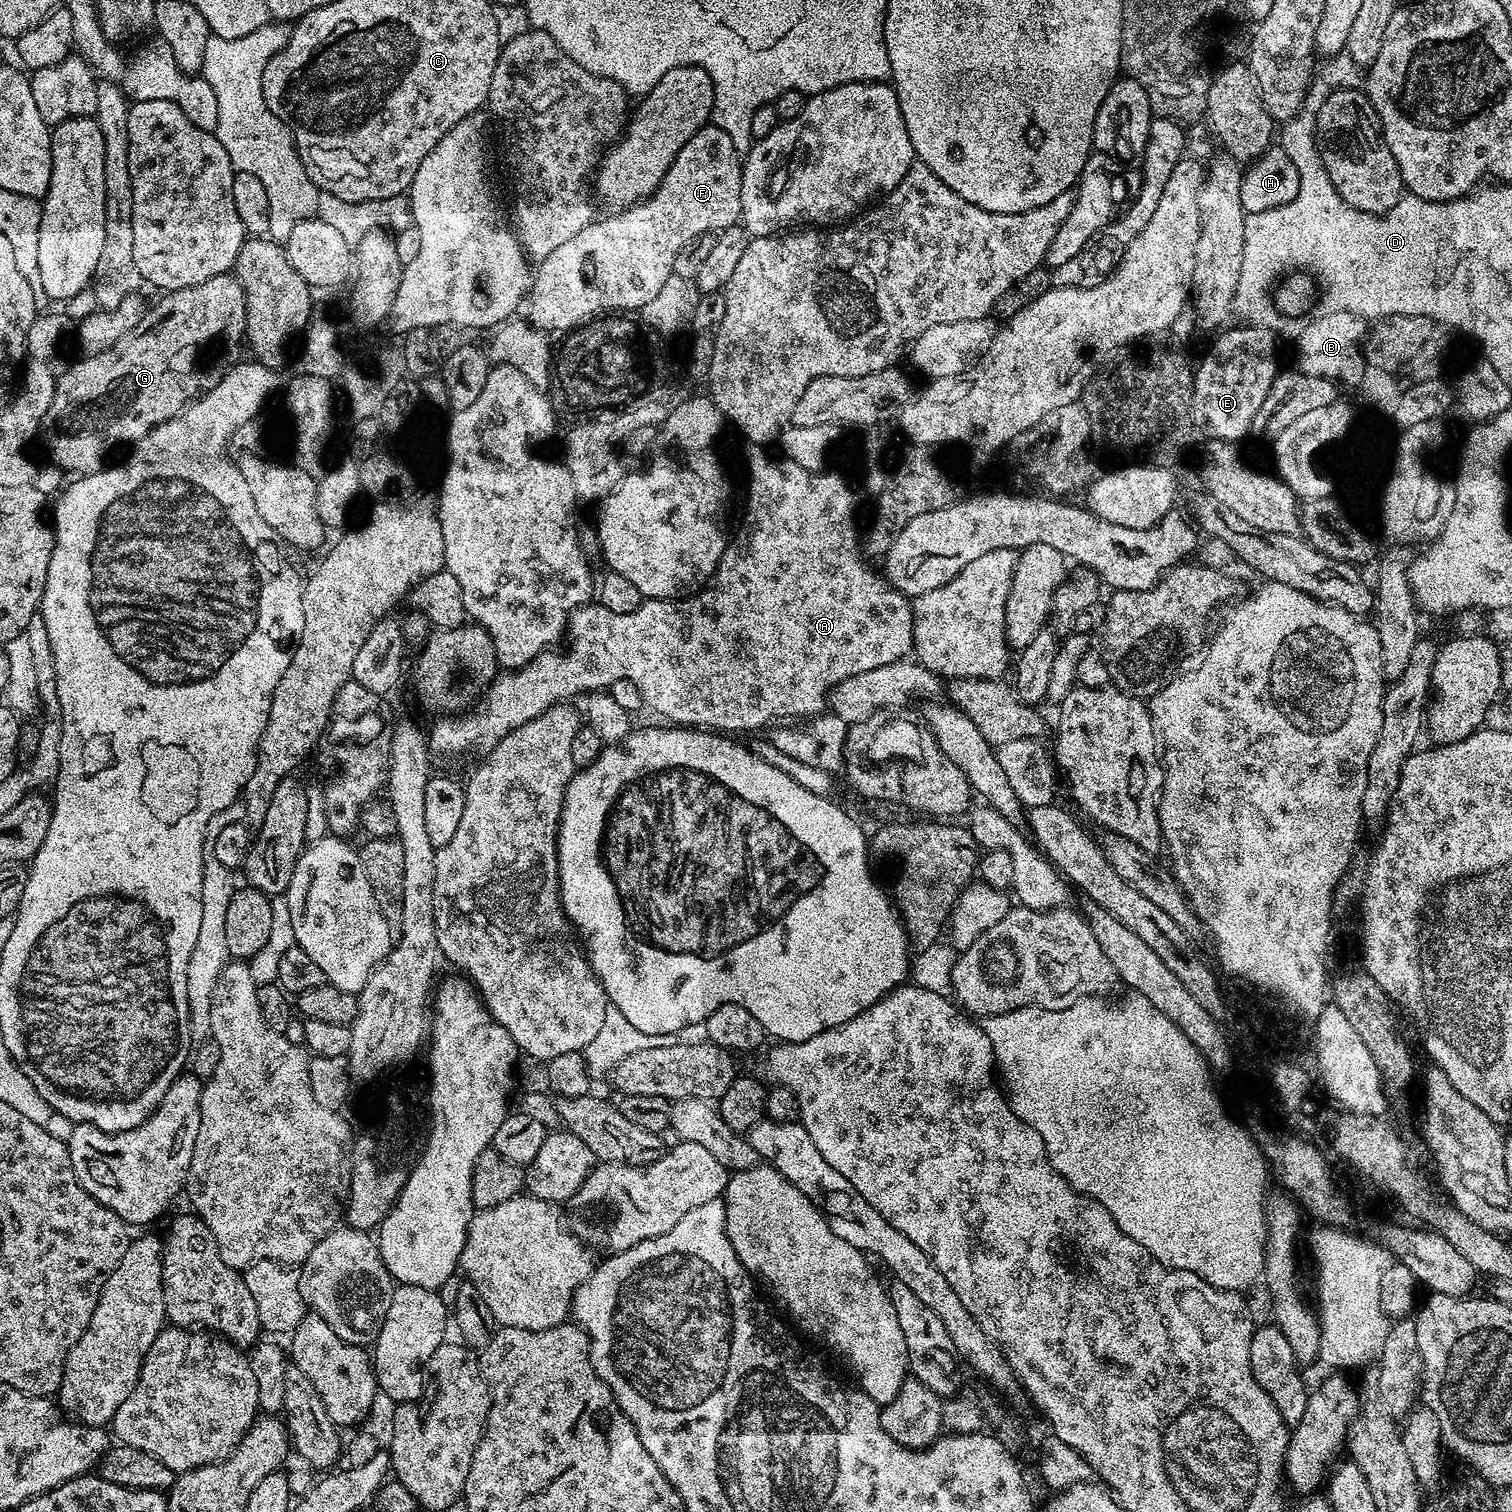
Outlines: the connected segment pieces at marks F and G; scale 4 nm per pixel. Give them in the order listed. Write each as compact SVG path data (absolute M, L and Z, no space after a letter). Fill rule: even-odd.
M705 126L697 130L694 138L690 138L690 142L686 142L686 146L682 146L682 150L678 150L678 158L674 158L670 170L664 175L656 191L647 200L642 200L640 203L617 211L615 214L608 214L612 216L606 217L605 220L593 219L585 228L578 230L578 234L566 238L566 242L562 242L562 246L554 246L554 250L550 250L550 254L546 254L546 258L535 265L532 287L526 297L527 321L544 334L547 334L547 332L567 334L573 328L579 328L581 324L599 317L601 314L632 314L635 308L636 311L643 310L646 302L651 302L652 299L658 298L658 290L662 290L662 286L666 286L666 282L672 277L674 258L680 248L685 248L691 240L696 240L699 236L719 234L725 228L730 227L731 224L735 224L741 219L743 173L742 158L738 154L738 150L734 150L734 142L730 142L730 134L726 134L726 130L715 126Z
M225 274L223 276L215 276L201 284L195 284L189 288L182 290L174 290L173 292L161 295L161 300L156 305L149 307L145 311L144 317L136 326L130 329L122 338L118 338L118 342L114 342L114 346L110 346L106 350L102 350L93 356L81 355L77 364L72 364L63 373L62 371L56 377L56 388L53 390L53 398L49 402L46 415L46 425L48 429L44 432L44 440L48 443L48 452L52 455L52 460L60 468L65 468L68 472L76 472L77 477L89 476L91 472L101 472L106 466L104 460L108 456L111 448L116 448L119 444L128 444L139 442L152 428L159 426L160 423L166 422L168 419L174 418L181 411L188 407L201 394L208 392L210 388L215 386L218 379L218 372L212 369L212 355L216 352L216 347L220 343L228 344L231 340L240 340L244 331L244 290L239 284L235 275Z

